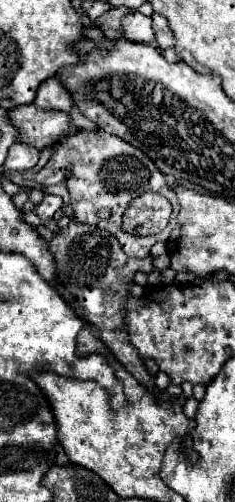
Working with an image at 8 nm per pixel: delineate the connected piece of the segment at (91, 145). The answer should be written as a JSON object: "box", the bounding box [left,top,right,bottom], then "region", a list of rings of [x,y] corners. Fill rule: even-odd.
{"box":[23,131,179,259],"region":[[[77,131],[77,133],[71,133],[71,137],[65,137],[65,141],[53,143],[53,153],[51,153],[47,165],[37,173],[25,171],[23,179],[25,179],[25,185],[31,185],[31,187],[49,187],[49,185],[65,183],[67,189],[69,189],[69,195],[71,195],[71,207],[75,211],[75,215],[73,215],[75,223],[85,223],[85,225],[91,225],[91,227],[97,227],[97,229],[107,229],[113,237],[117,237],[117,241],[121,243],[123,251],[129,257],[145,259],[145,257],[149,257],[149,249],[157,241],[167,241],[171,229],[177,225],[179,201],[177,201],[175,193],[169,189],[169,185],[165,183],[163,175],[157,171],[157,167],[153,165],[151,159],[143,159],[139,163],[133,163],[133,171],[131,171],[131,155],[143,155],[143,153],[137,147],[133,147],[133,145],[129,145],[129,143],[121,141],[119,137],[113,137],[105,131]],[[65,169],[73,171],[71,179],[65,177]],[[145,171],[149,171],[151,179],[147,183],[141,183]],[[131,183],[137,185],[139,193],[145,193],[145,191],[161,193],[173,205],[169,225],[165,227],[165,231],[161,231],[155,237],[133,237],[133,235],[123,233],[123,231],[111,231],[111,219],[101,221],[97,217],[99,209],[109,209],[113,213],[111,217],[121,217],[125,213],[125,209],[131,205]]]}

